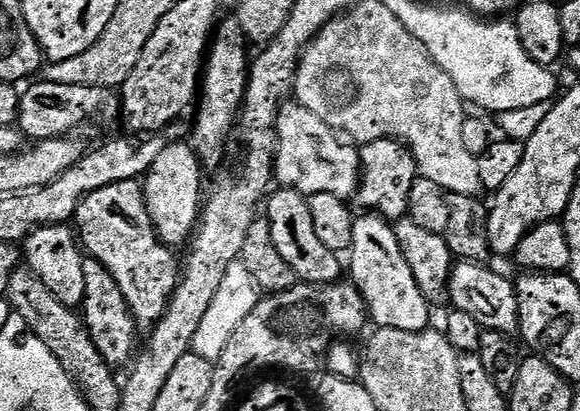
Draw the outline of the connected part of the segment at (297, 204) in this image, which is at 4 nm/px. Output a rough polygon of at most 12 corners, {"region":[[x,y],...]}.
{"region":[[296,189],[266,198],[265,220],[281,259],[308,285],[344,276],[340,254],[313,227]]}

